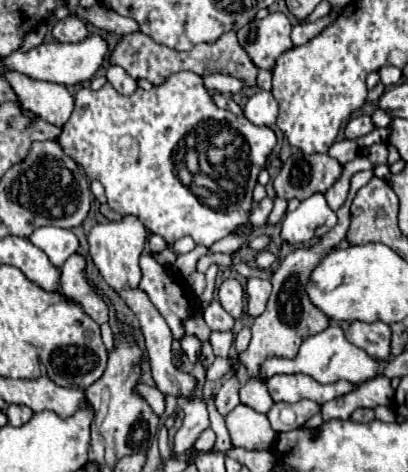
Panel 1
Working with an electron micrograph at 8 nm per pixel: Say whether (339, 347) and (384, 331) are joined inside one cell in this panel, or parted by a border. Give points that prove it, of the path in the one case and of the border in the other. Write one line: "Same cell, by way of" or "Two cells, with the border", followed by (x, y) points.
Two cells, with the border (345, 331), (346, 339), (352, 345), (360, 347), (360, 349), (366, 351), (368, 355), (371, 355), (379, 362)

